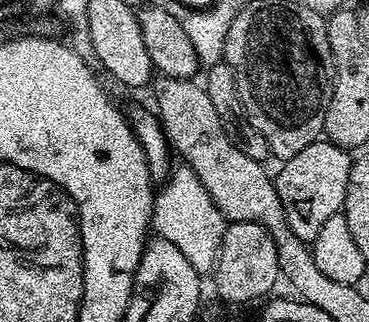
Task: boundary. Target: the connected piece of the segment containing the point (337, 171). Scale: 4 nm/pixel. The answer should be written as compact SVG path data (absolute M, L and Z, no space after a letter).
M318 141L307 145L307 149L299 149L295 157L284 160L278 167L281 168L275 171L275 182L287 225L291 225L295 237L312 244L313 239L319 237L323 224L345 206L347 181L353 168L350 152L334 143Z

